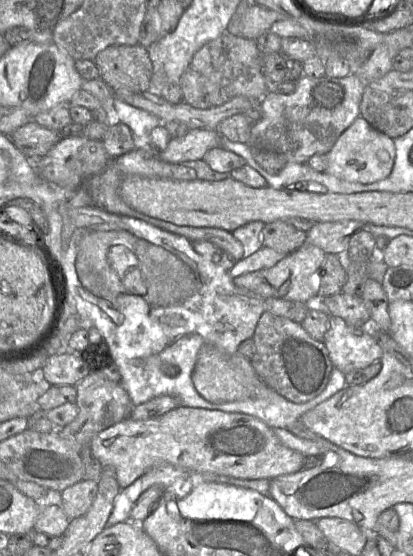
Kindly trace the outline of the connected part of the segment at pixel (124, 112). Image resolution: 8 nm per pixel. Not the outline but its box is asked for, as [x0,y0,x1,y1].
[114,98,162,147]

